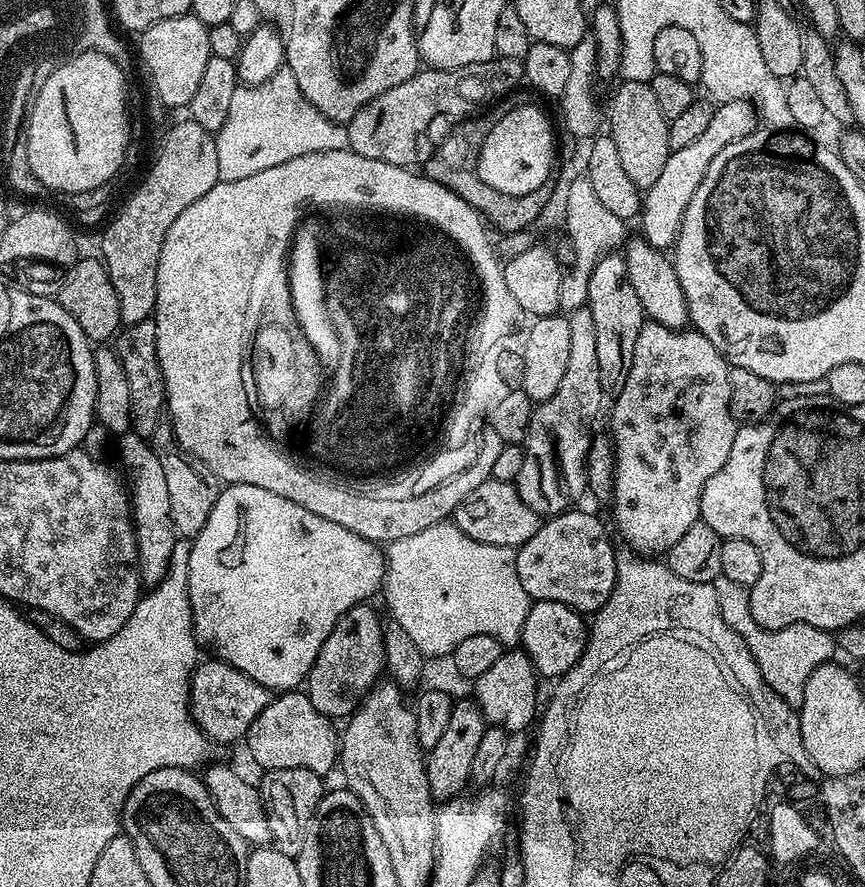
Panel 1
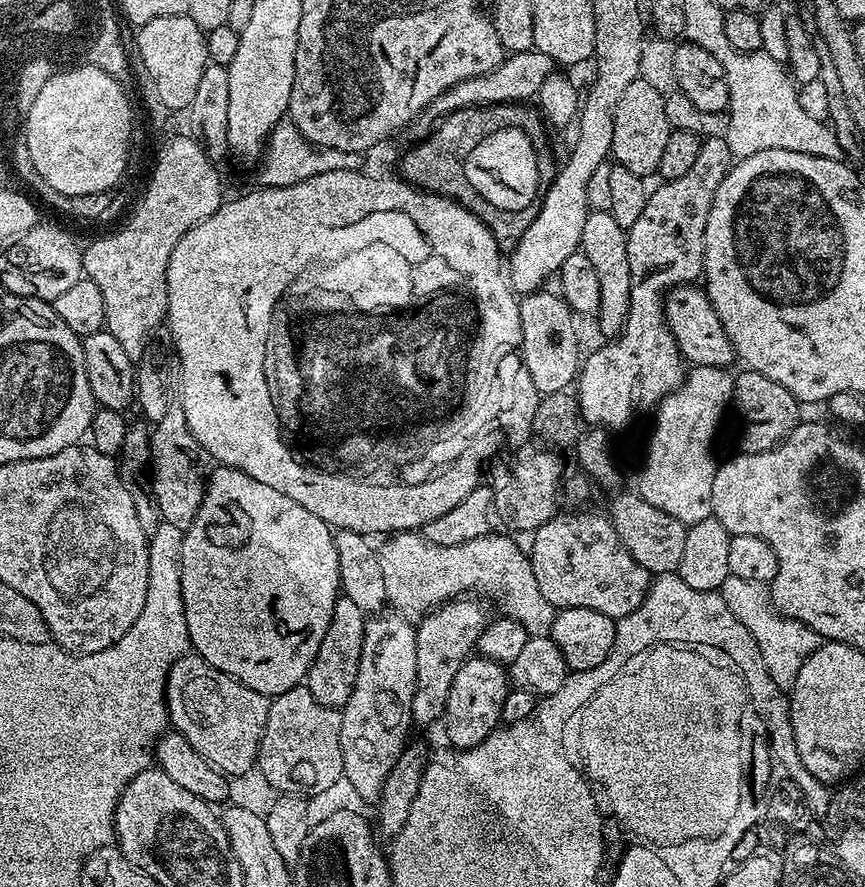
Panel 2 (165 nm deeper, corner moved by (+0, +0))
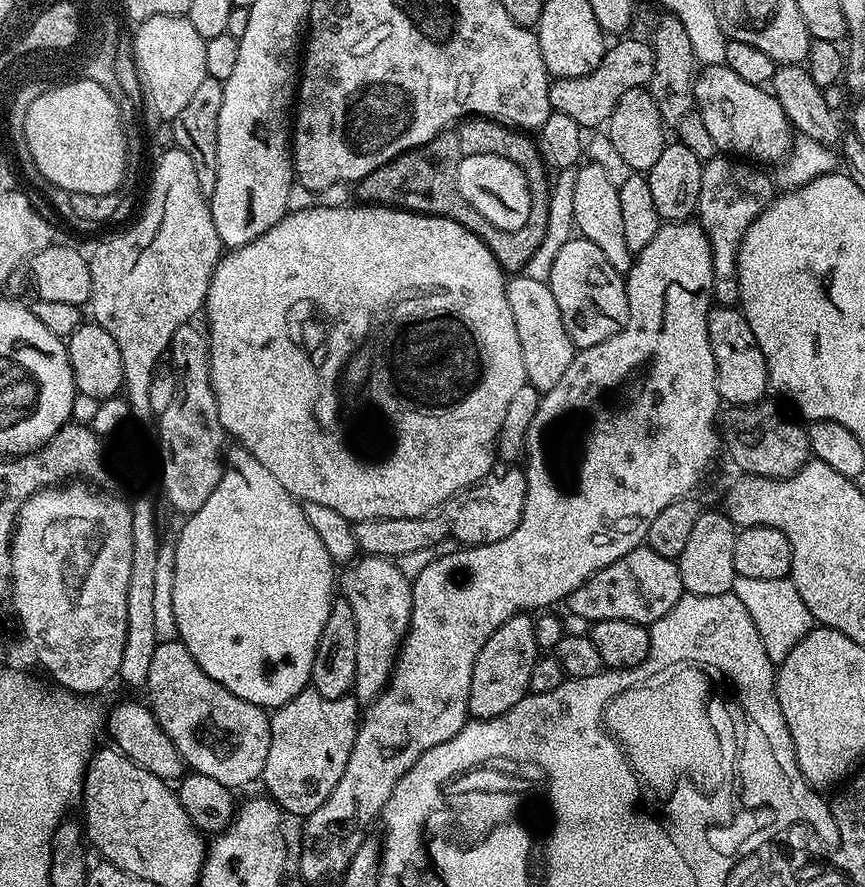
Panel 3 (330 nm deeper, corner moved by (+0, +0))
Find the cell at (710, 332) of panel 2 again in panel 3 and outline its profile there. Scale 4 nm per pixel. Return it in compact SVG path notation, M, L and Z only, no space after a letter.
M716 306L708 314L708 338L714 356L718 394L728 406L759 404L765 399L764 391L769 391L768 367L766 358L746 322L744 313L736 306Z

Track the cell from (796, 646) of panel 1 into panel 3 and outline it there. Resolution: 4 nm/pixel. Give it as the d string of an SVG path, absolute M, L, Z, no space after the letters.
M737 576L732 584L732 593L746 606L754 627L758 630L758 638L762 638L762 646L766 646L766 654L773 665L779 666L786 654L806 638L814 627L810 610L806 610L806 602L798 595L794 582L788 576L782 578L742 578Z

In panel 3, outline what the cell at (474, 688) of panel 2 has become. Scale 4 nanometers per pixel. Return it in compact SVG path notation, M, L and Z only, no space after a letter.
M521 614L502 622L502 626L486 638L486 646L478 650L474 674L470 678L469 717L476 720L498 718L498 714L506 714L510 706L518 706L518 702L529 695L530 673L541 652L536 641L536 622L531 615Z

